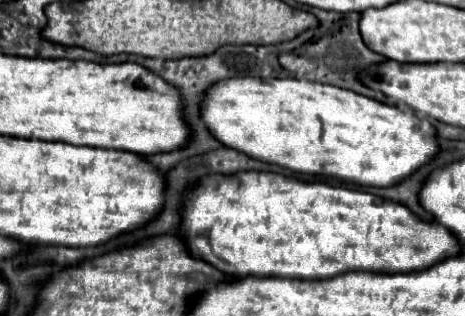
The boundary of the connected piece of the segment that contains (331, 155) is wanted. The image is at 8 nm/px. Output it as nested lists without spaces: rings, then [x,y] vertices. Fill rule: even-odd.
[[[233,78],[217,82],[203,100],[201,116],[219,142],[255,160],[279,164],[293,172],[333,176],[357,186],[395,186],[439,154],[435,128],[427,120],[417,118],[411,110],[383,104],[353,90],[297,78]]]

